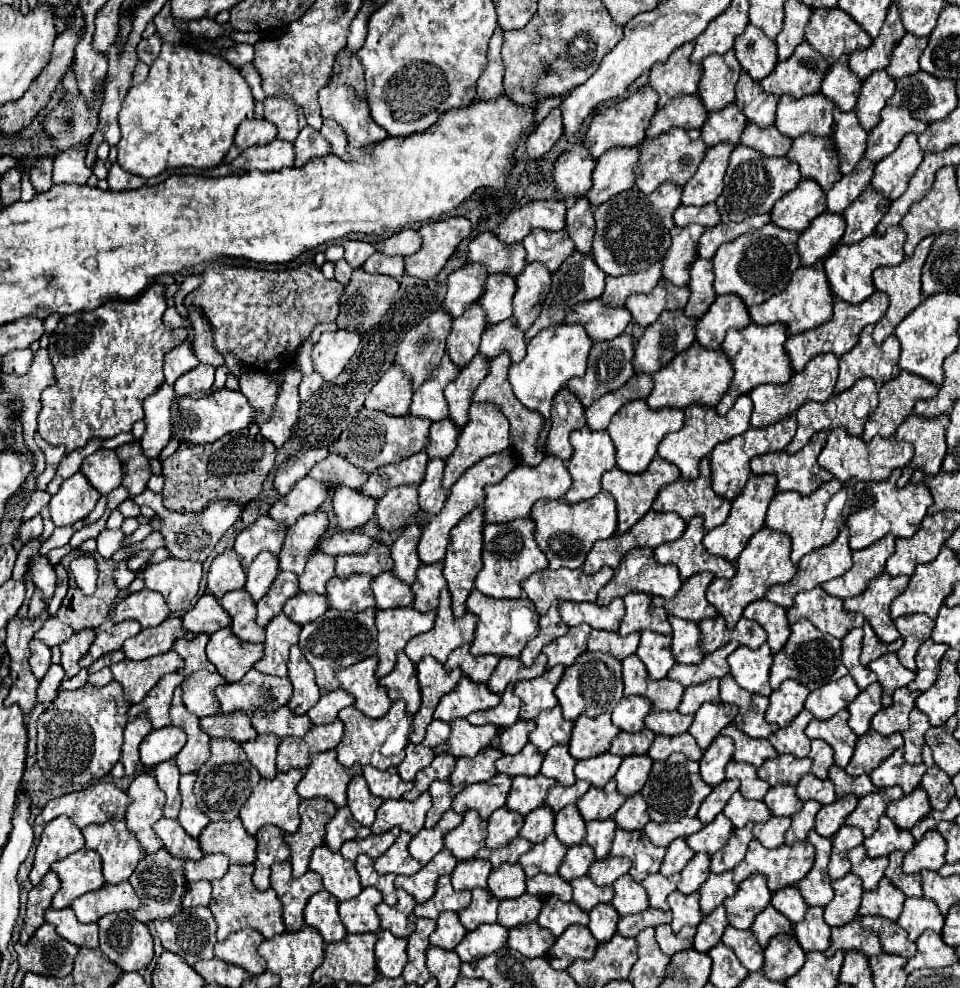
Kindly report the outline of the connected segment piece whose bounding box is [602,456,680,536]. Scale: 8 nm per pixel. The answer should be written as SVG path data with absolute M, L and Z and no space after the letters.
M658 456L648 466L648 470L642 472L642 474L624 474L618 468L612 468L610 472L606 472L602 476L602 490L606 490L616 500L616 506L618 506L618 528L616 528L616 536L622 536L624 532L628 532L650 510L650 506L652 506L654 498L658 496L660 488L668 486L670 482L674 482L678 478L680 478L680 470L674 464L668 464L666 460L662 460Z

